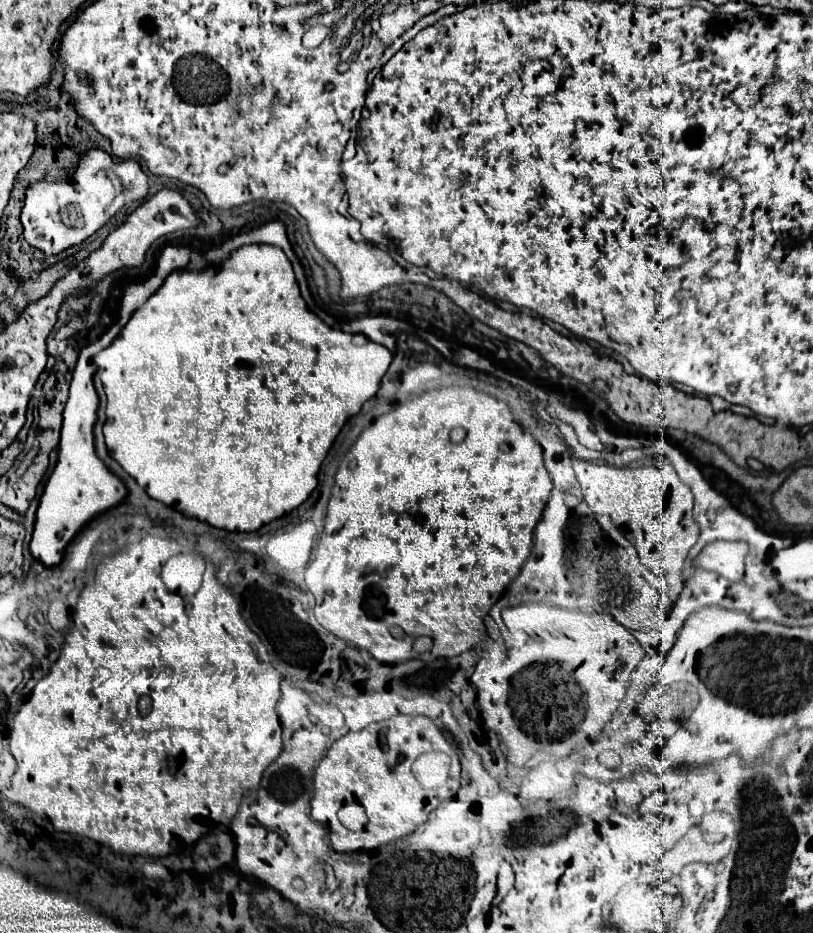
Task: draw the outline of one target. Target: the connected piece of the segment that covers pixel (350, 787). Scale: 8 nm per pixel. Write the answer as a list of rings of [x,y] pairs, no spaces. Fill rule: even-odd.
[[[397,715],[387,721],[371,723],[357,733],[347,733],[337,739],[323,761],[313,773],[313,801],[311,817],[329,827],[329,841],[337,853],[351,851],[373,851],[381,845],[387,845],[399,837],[405,837],[415,831],[417,825],[427,821],[427,815],[459,789],[461,765],[453,747],[445,741],[439,727],[427,717],[409,717]],[[431,751],[441,751],[451,757],[449,777],[445,785],[437,789],[425,789],[411,773],[413,761]],[[349,799],[355,799],[363,805],[367,815],[367,825],[363,831],[347,831],[337,819],[337,811]]]

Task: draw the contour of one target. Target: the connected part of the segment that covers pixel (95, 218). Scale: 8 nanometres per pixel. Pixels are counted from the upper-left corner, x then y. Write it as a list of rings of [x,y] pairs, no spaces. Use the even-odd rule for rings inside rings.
[[[91,149],[81,155],[77,171],[71,179],[43,179],[27,189],[21,211],[23,237],[31,247],[41,249],[45,255],[59,255],[61,251],[89,239],[129,201],[145,199],[147,189],[149,179],[137,161],[113,163],[103,149]]]

